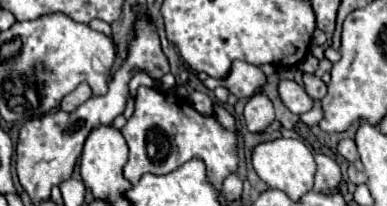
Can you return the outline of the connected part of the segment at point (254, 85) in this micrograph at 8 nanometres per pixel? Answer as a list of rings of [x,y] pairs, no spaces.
[[[234,61],[228,77],[224,79],[208,77],[203,83],[208,89],[216,89],[218,85],[222,85],[236,97],[252,97],[264,89],[266,75],[258,65],[246,61]]]

